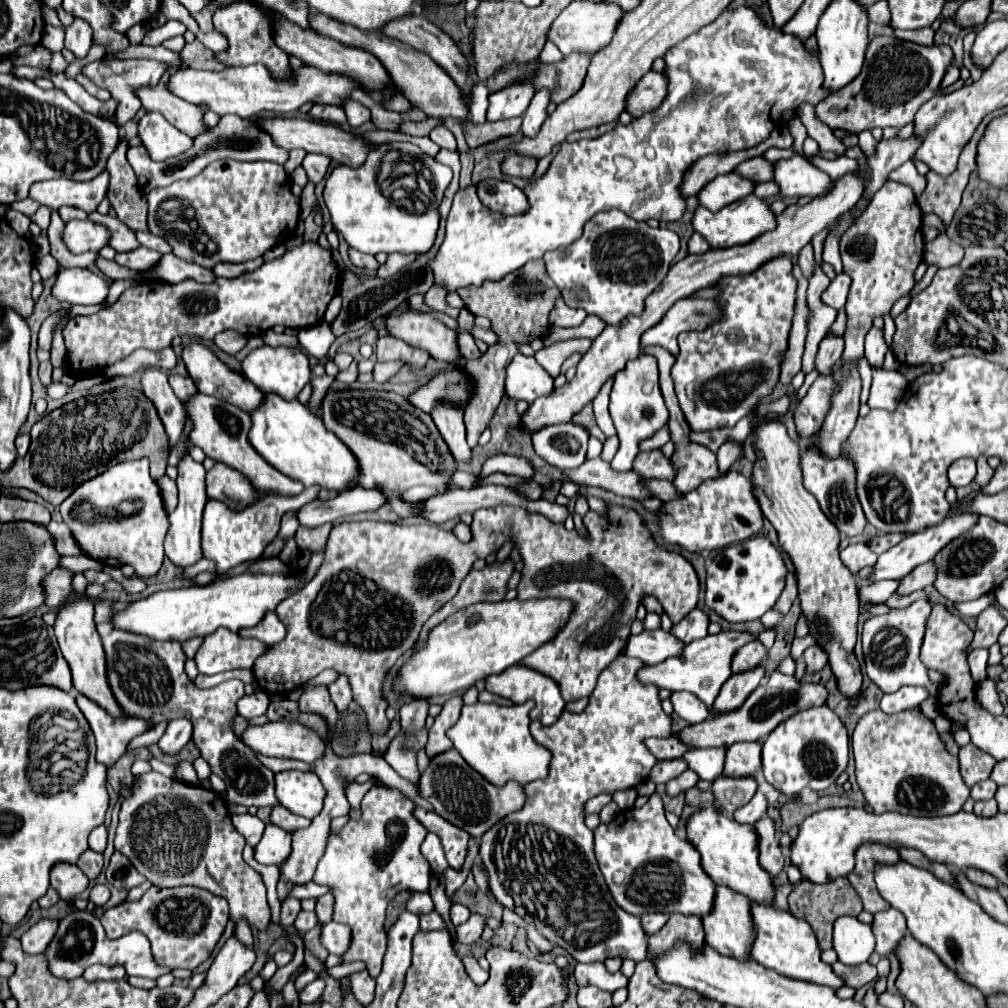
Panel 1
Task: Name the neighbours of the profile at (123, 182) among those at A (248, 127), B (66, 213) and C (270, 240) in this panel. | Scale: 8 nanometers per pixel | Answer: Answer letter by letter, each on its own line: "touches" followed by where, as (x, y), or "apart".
A: touches (134, 172)
B: apart
C: touches (148, 211)

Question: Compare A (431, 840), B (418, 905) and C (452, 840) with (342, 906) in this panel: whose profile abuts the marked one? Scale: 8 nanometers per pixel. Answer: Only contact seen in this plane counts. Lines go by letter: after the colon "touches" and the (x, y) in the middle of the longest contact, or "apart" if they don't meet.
A: touches (423, 855)
B: touches (420, 892)
C: touches (419, 820)

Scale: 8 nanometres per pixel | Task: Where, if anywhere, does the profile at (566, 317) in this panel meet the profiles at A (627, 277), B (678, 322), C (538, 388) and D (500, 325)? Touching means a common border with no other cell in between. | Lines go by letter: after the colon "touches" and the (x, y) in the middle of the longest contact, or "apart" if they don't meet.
A: touches (573, 307)
B: apart
C: apart
D: touches (551, 311)

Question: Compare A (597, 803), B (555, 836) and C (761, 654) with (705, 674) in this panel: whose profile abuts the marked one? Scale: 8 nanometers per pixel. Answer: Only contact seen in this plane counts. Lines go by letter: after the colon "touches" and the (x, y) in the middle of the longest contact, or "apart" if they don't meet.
A: apart
B: touches (645, 682)
C: touches (738, 651)

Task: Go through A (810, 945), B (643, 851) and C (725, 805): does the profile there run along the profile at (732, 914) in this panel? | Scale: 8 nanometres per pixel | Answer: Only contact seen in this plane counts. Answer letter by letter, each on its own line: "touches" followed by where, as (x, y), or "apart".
A: touches (752, 928)
B: touches (712, 902)
C: apart

